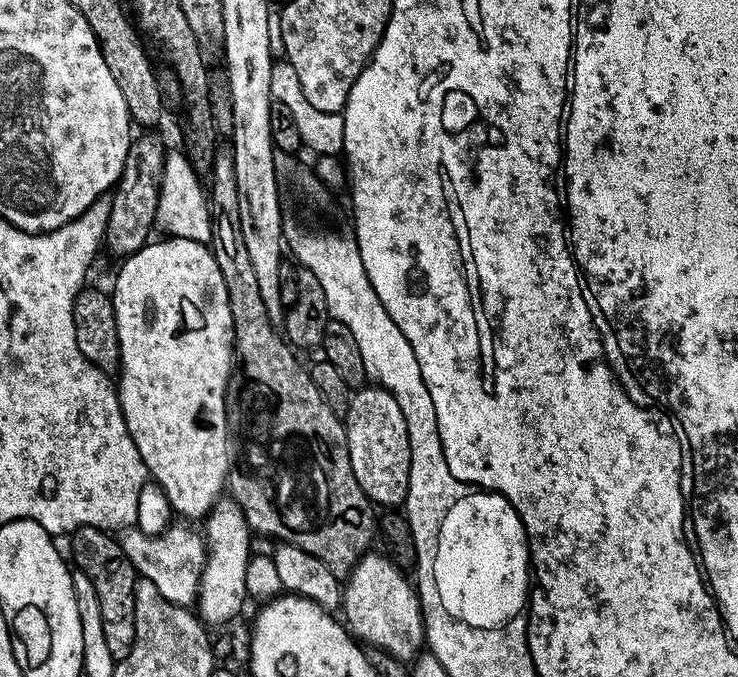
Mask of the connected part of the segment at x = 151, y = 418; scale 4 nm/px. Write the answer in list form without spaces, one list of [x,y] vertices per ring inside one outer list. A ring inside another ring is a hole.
[[[160,238],[155,242],[149,242],[139,248],[132,256],[123,261],[120,273],[116,276],[116,289],[111,289],[110,295],[114,314],[116,315],[116,329],[118,330],[118,342],[120,343],[120,366],[118,377],[118,395],[120,409],[126,422],[126,430],[130,438],[134,438],[134,446],[138,446],[138,454],[142,454],[142,462],[148,468],[148,475],[166,494],[168,507],[173,513],[180,516],[189,516],[190,519],[199,521],[207,517],[221,499],[226,488],[226,481],[230,473],[228,467],[228,421],[229,401],[225,399],[228,392],[229,380],[232,377],[234,367],[234,341],[232,339],[232,315],[230,314],[230,302],[226,282],[222,282],[222,270],[218,270],[218,262],[212,254],[208,244],[199,244],[186,238]]]

